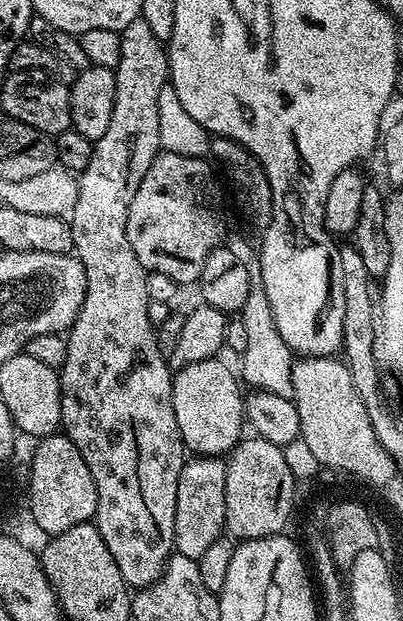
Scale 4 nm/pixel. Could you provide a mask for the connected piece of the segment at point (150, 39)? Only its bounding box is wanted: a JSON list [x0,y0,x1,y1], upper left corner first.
[58,19,185,591]

